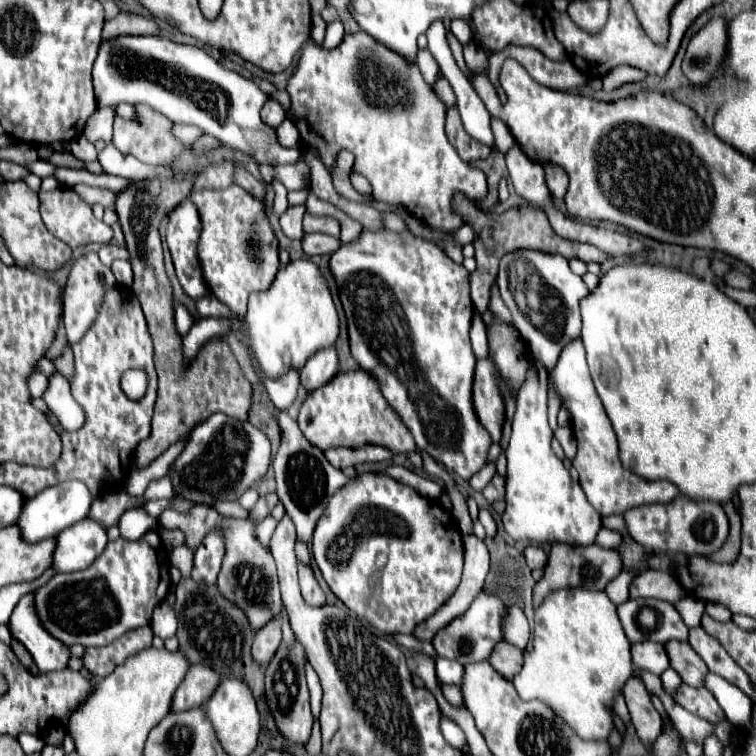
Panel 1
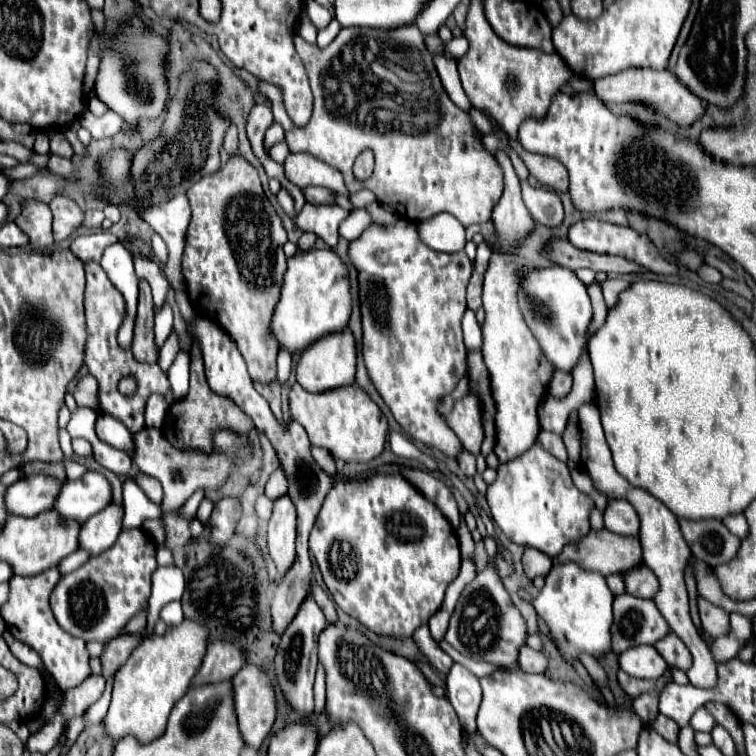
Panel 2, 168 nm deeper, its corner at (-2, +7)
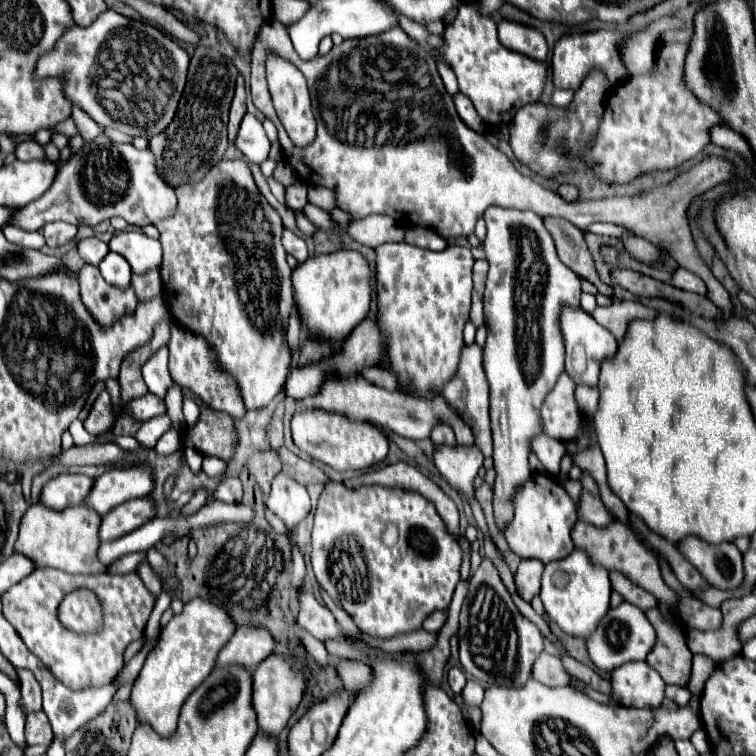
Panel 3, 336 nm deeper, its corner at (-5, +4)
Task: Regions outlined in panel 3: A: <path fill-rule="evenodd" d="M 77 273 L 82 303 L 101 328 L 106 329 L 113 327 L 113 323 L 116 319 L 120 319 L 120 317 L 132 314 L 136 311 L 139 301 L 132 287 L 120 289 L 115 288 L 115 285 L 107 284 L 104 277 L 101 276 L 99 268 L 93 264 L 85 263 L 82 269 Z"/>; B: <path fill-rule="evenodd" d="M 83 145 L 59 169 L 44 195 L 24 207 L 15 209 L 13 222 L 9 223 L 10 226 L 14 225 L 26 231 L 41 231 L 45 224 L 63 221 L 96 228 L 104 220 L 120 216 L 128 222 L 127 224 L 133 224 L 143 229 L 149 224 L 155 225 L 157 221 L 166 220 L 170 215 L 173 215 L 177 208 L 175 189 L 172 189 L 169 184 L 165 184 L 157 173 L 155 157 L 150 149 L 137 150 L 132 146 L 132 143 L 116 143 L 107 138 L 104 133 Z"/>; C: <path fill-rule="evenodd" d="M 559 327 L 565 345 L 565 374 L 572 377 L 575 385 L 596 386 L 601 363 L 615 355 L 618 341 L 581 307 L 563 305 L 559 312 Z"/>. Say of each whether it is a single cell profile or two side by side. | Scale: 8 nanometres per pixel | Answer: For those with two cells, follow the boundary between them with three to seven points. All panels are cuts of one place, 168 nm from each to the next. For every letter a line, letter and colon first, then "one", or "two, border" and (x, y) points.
A: one
B: one
C: one

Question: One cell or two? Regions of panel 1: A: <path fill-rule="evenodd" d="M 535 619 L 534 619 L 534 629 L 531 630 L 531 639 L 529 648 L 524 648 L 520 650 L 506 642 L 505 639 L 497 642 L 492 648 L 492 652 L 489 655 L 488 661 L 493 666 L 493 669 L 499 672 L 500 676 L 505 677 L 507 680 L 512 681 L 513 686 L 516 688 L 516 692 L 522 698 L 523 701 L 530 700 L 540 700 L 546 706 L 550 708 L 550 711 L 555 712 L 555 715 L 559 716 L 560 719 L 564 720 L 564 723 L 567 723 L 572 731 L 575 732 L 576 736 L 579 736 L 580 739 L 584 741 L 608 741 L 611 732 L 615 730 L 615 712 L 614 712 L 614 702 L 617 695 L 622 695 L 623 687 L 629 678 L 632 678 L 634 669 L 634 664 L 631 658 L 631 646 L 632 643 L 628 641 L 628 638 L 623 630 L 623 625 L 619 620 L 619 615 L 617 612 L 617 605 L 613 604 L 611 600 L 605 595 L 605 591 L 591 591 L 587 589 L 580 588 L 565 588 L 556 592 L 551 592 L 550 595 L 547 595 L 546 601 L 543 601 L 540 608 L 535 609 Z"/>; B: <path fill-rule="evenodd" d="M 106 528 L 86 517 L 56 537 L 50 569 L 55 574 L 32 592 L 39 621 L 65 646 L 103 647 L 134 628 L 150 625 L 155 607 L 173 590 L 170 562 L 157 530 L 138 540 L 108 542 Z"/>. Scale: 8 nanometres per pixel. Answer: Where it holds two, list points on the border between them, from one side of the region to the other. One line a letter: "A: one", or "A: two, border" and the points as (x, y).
A: two, border (522, 650), (522, 665), (512, 678), (512, 681)
B: two, border (108, 542), (98, 556), (86, 567), (70, 572), (55, 573)

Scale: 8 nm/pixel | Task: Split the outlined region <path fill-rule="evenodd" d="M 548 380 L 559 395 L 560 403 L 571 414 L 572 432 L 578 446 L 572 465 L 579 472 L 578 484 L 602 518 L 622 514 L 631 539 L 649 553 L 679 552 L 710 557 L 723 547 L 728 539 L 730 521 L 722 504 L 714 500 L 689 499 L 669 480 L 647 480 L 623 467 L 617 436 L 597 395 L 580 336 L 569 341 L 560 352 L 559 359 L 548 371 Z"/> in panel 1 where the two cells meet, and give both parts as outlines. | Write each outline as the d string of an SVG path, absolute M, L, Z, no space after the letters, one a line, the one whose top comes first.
M580 336L569 341L560 352L559 359L548 371L548 380L551 380L556 395L559 395L560 403L571 414L572 432L578 446L572 465L579 472L578 484L602 518L614 514L624 515L631 508L647 504L671 502L679 496L679 488L669 480L647 480L623 467L617 436L597 395Z
M683 493L671 502L631 508L623 515L631 539L641 544L649 553L679 552L705 557L717 552L728 539L730 521L727 517L722 504L714 500L692 500Z

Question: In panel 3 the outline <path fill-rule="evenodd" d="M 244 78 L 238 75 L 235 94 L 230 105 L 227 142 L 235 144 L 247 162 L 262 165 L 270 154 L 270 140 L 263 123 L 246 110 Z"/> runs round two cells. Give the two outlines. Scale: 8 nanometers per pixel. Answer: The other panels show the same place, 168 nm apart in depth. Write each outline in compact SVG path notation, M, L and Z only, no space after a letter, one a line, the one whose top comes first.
M238 75L237 83L235 86L235 94L230 105L229 121L227 125L227 142L233 144L236 141L236 135L239 131L241 120L247 114L246 109L246 95L244 78Z
M247 112L241 120L236 141L233 144L239 148L247 162L253 162L256 165L262 165L270 154L271 144L264 131L263 123L250 112Z

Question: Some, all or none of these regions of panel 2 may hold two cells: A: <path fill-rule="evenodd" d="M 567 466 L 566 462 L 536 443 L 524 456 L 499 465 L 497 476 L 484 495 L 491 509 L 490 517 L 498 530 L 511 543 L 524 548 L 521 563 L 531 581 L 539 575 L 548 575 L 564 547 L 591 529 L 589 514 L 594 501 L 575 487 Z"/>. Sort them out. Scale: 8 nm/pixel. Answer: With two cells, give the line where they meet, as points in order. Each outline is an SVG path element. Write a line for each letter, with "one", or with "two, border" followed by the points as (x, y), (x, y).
A: two, border (523, 547), (532, 546), (537, 548), (554, 561)

